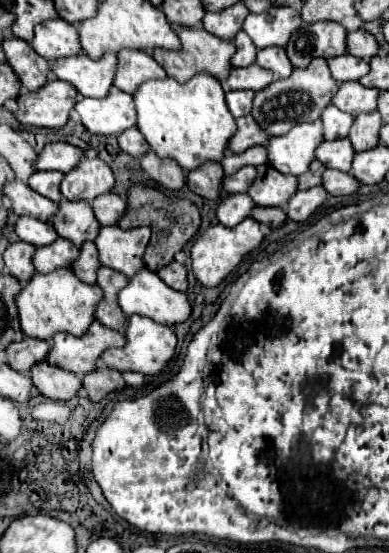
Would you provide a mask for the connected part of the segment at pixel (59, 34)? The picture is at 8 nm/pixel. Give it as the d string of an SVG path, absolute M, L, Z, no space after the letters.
M51 19L35 25L35 37L31 41L31 47L47 61L77 55L81 51L75 27L63 19Z

